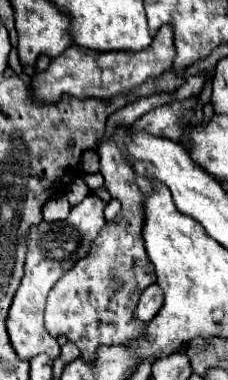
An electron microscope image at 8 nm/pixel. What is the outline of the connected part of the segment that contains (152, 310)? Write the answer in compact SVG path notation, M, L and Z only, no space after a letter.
M150 285L142 295L136 307L136 319L150 321L162 307L162 291L158 285Z

